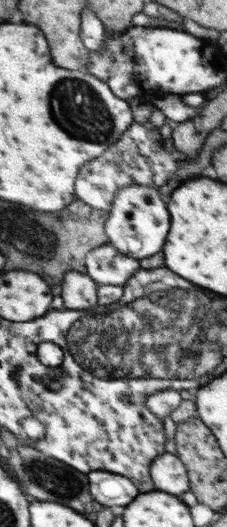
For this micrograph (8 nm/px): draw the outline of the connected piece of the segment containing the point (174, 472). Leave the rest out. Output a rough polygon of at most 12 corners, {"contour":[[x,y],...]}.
{"contour":[[176,455],[152,464],[156,488],[181,496],[189,490],[187,470]]}

